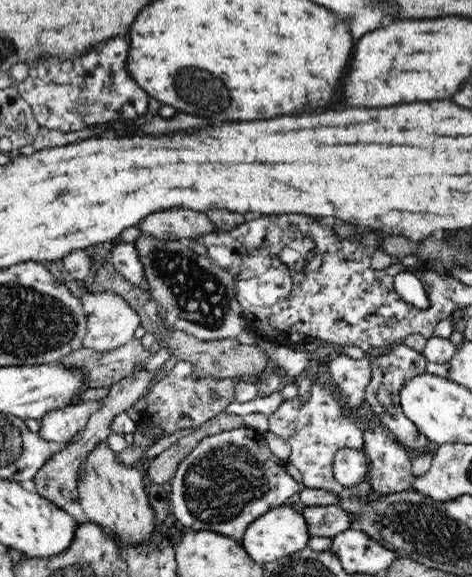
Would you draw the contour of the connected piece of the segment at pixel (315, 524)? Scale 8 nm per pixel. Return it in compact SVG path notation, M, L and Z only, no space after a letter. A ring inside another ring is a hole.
M337 504L309 505L299 512L305 518L309 537L332 538L337 533L343 533L350 528L351 518L349 518L349 514Z

